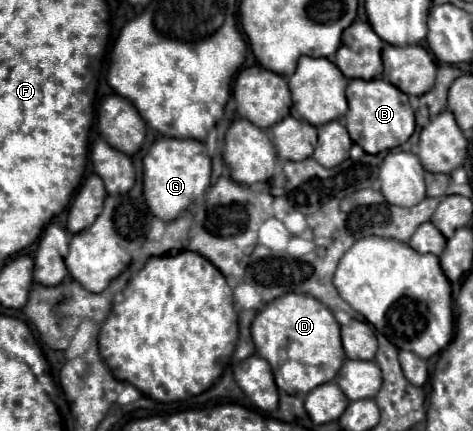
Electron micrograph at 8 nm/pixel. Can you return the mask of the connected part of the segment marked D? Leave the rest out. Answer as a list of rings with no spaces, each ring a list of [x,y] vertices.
[[[288,293],[266,303],[252,321],[252,339],[258,355],[270,363],[278,389],[290,395],[306,395],[318,385],[332,381],[346,359],[340,343],[340,325],[332,311],[304,293]]]

